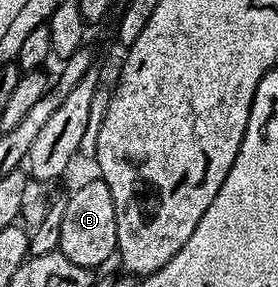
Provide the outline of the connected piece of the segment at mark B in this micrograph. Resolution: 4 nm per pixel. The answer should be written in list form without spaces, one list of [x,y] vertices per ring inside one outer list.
[[[93,177],[84,183],[63,204],[62,237],[59,252],[65,255],[74,265],[82,265],[89,269],[97,269],[108,258],[117,254],[116,250],[116,214],[114,213],[114,197],[110,197],[110,189],[103,179]]]

